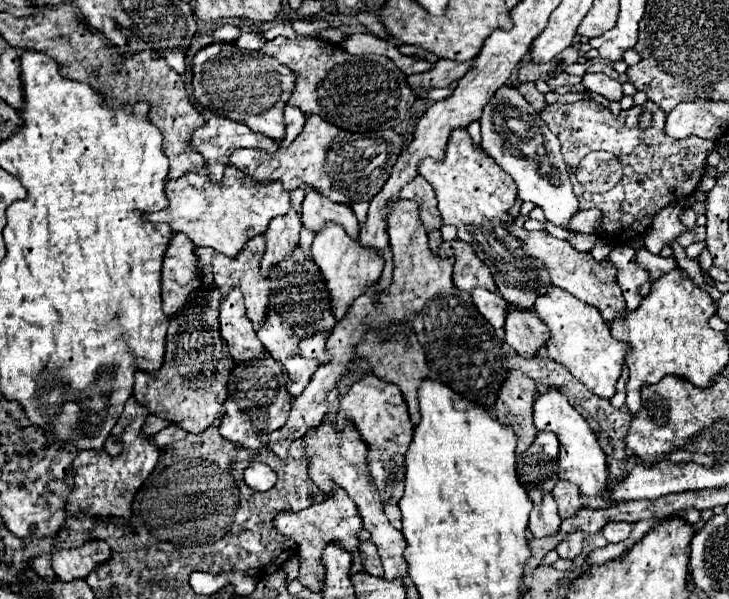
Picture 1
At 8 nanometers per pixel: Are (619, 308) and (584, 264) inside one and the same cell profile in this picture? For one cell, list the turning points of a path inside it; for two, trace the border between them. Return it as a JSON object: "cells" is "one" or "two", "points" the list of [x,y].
{"cells":"one","points":[[608,300],[591,287]]}

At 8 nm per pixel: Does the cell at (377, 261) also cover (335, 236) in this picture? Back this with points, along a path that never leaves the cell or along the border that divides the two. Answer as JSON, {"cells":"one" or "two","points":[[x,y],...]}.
{"cells":"one","points":[[356,249]]}

